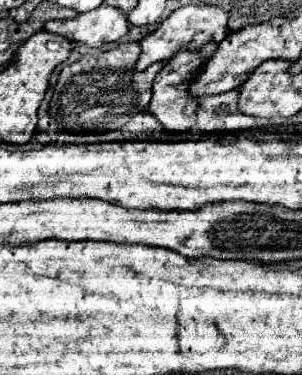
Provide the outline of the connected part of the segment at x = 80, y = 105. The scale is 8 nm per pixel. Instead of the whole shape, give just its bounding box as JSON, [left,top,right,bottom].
[49,43,163,127]

